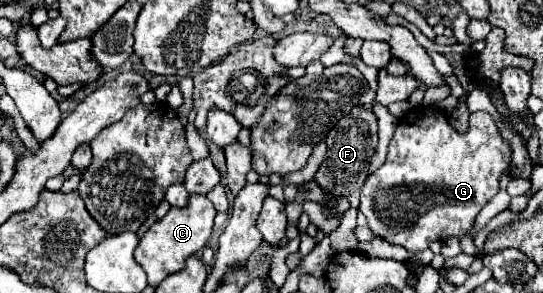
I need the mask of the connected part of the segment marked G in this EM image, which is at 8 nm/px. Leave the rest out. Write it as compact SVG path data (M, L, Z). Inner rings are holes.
M421 105L401 117L389 143L387 161L367 177L361 189L359 211L367 217L375 237L417 253L433 241L461 237L483 205L497 195L499 175L509 167L509 161L511 151L489 113L471 113L471 127L461 135L441 111Z

